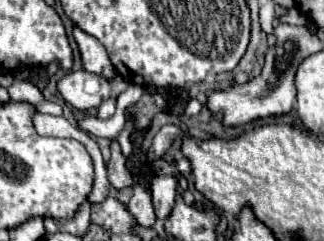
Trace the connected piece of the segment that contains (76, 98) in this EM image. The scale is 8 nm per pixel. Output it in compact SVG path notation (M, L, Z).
M77 70L61 76L57 80L57 90L73 108L89 110L97 108L103 100L117 98L127 90L127 82L119 74L113 78L105 78L87 70Z

